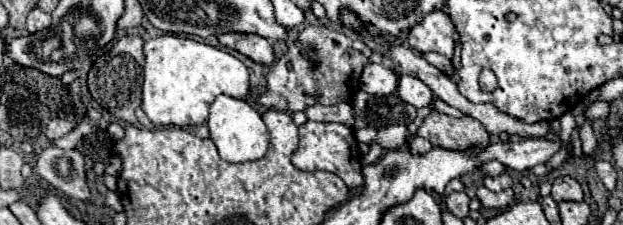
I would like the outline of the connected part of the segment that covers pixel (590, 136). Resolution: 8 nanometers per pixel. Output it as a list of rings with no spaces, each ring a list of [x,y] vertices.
[[[586,121],[584,127],[580,129],[580,139],[582,139],[582,149],[584,149],[584,155],[592,157],[594,149],[596,149],[596,137],[594,137],[594,131],[592,131],[592,123]]]

